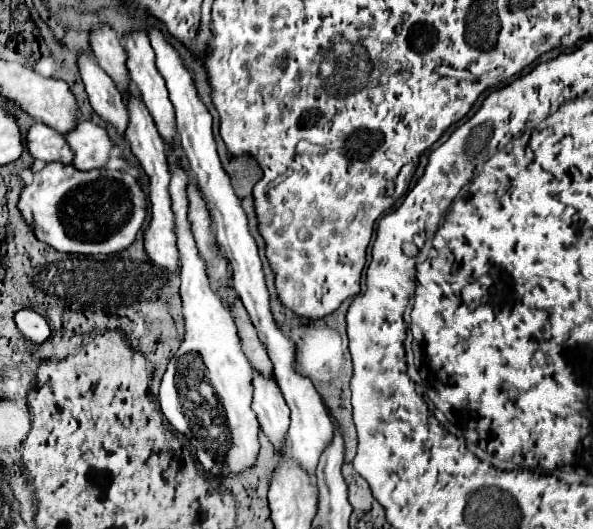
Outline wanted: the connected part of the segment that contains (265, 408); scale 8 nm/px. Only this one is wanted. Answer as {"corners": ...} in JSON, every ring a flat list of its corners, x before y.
{"corners":[[253,369,253,411,257,413,259,425,263,433,271,439,275,445,275,451,279,451,287,443,287,427,289,427,289,407,283,399,283,393,279,391,277,379,267,377]]}

